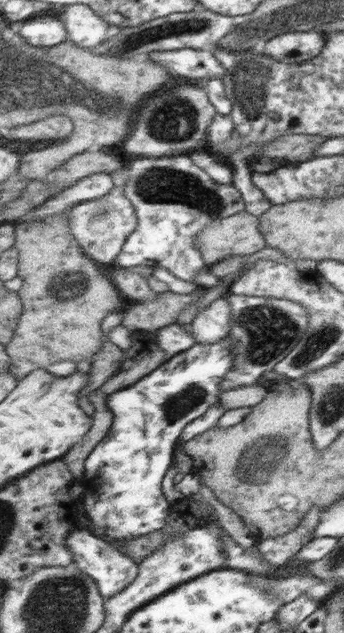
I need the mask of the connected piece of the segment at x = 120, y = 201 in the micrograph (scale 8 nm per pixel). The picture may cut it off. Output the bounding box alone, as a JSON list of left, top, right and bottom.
[69,186,140,265]

